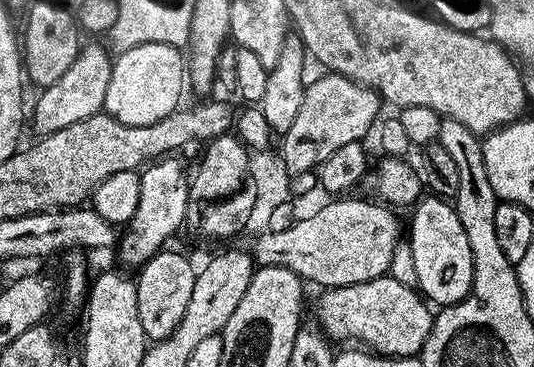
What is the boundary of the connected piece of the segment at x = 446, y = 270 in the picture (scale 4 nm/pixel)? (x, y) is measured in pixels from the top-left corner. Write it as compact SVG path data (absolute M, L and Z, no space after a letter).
M435 195L424 196L413 212L409 244L417 271L418 292L436 306L456 305L467 298L473 283L473 255L469 251L469 239L465 239L465 227L461 227L454 204Z

